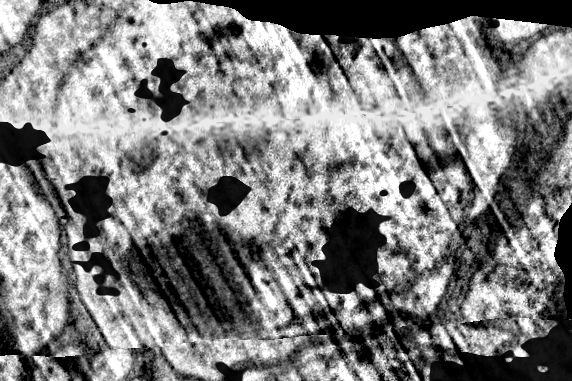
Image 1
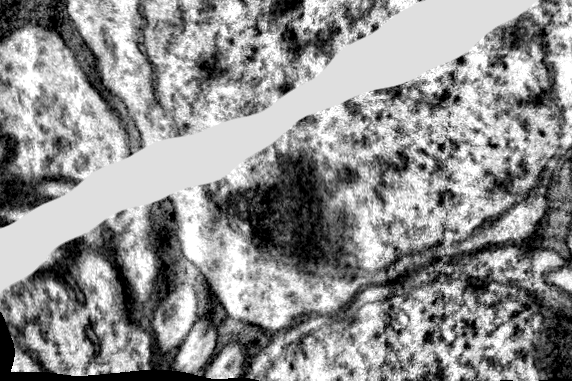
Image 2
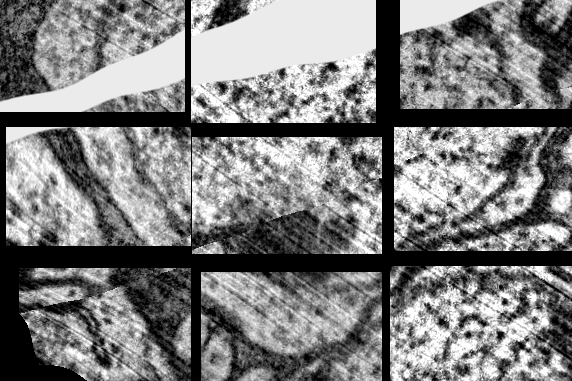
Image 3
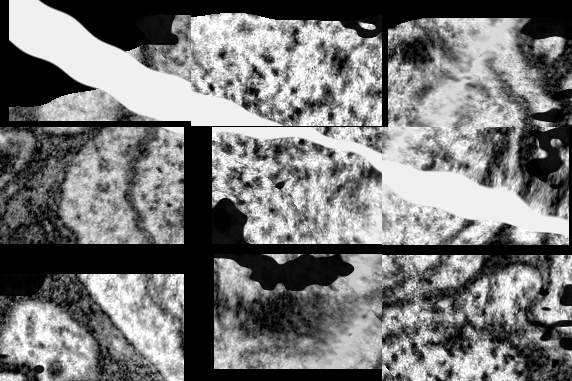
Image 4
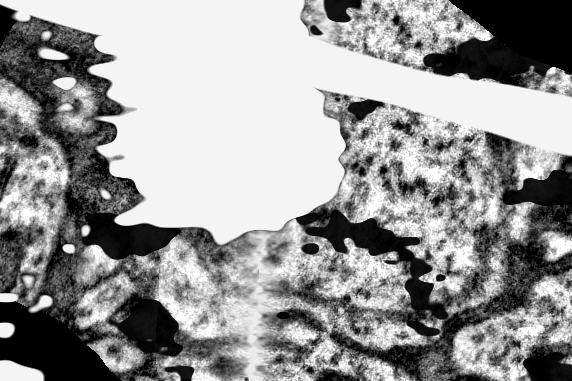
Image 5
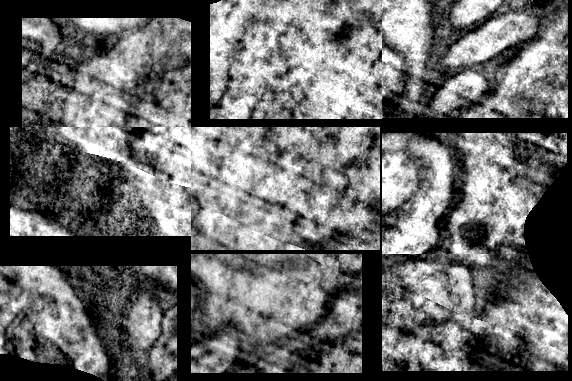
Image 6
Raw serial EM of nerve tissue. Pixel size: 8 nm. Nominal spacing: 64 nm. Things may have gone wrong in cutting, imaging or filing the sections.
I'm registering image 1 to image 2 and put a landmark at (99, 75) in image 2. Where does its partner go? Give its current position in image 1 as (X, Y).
(34, 181)

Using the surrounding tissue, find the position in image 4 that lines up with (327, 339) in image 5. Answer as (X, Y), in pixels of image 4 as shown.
(422, 308)

